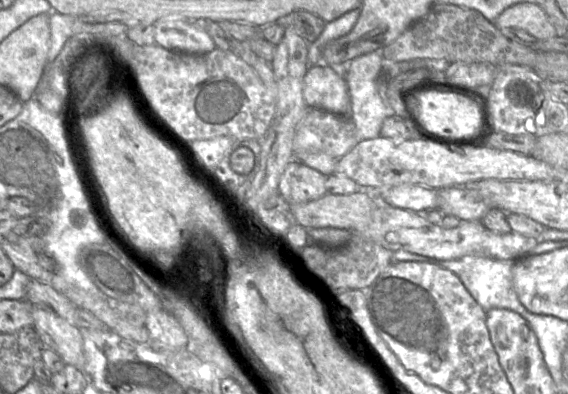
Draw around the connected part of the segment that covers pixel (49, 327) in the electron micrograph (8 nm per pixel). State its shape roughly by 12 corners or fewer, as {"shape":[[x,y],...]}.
{"shape":[[32,306],[33,327],[65,364],[83,370],[81,330]]}

